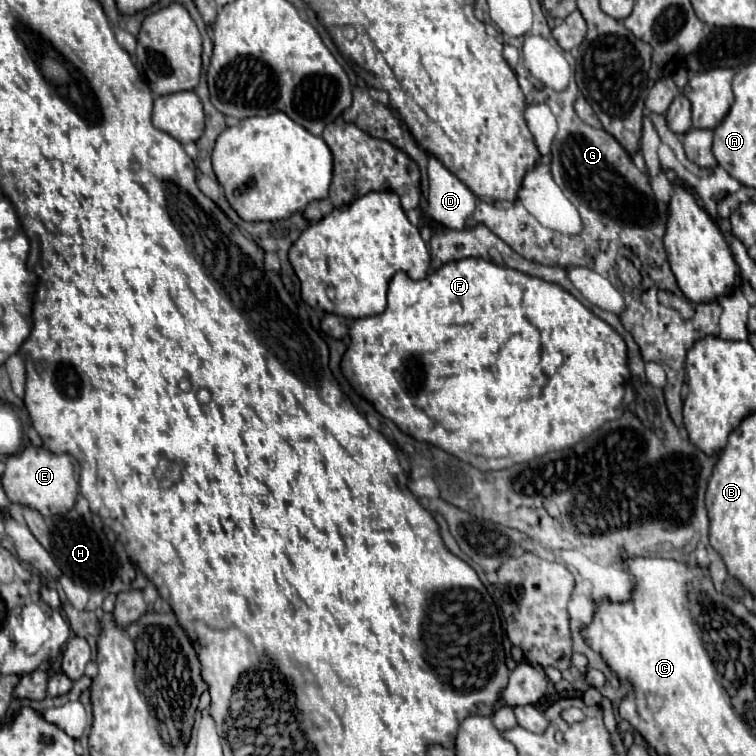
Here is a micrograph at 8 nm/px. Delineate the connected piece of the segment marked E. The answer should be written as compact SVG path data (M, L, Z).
M26 447L24 451L6 459L2 487L12 503L40 511L44 517L66 513L74 507L78 497L80 465L70 455L56 455L44 447Z

